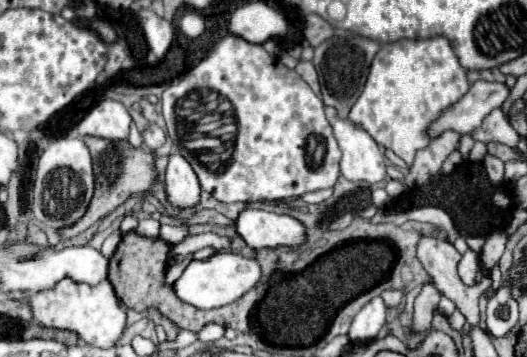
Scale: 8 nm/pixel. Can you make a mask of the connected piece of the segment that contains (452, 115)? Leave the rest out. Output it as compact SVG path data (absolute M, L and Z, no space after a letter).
M486 80L474 82L466 96L458 100L458 104L446 108L446 112L442 112L442 116L438 116L434 124L430 124L428 136L436 138L444 130L454 130L458 134L474 132L482 124L484 116L488 116L494 108L502 106L508 92L510 90L506 88L506 84Z

